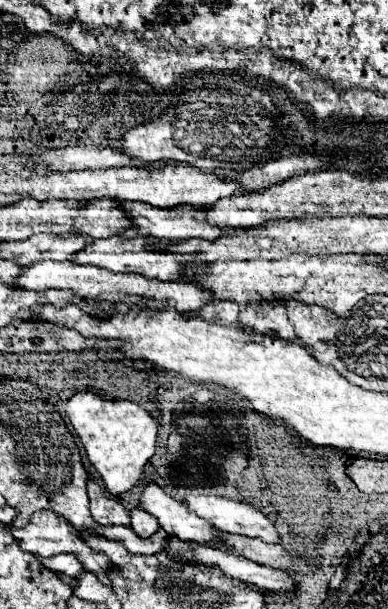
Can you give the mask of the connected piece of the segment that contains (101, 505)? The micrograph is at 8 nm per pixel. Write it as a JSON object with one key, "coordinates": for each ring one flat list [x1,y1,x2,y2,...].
{"coordinates":[[88,480,88,498,92,518,100,526,112,526,112,524,130,526,130,518,128,514,124,514,124,506,112,500,110,496,104,496,104,488,94,480]]}

